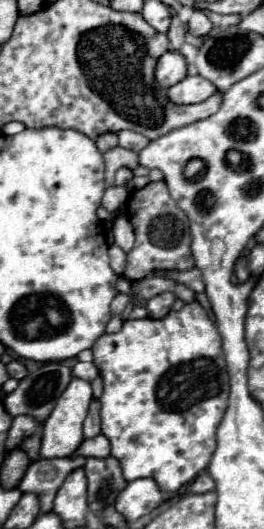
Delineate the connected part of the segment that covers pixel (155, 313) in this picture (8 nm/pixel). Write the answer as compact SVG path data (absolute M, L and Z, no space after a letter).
M161 293L153 299L149 299L149 303L147 303L149 317L151 319L163 319L171 311L173 301L175 301L175 295L169 295L169 293Z

